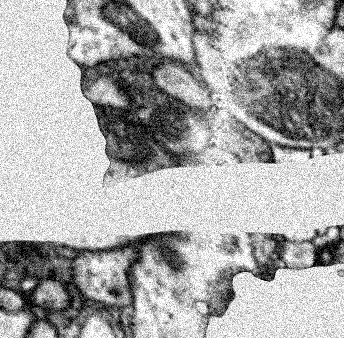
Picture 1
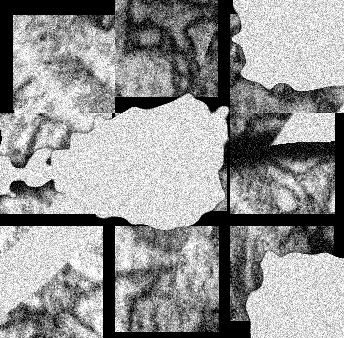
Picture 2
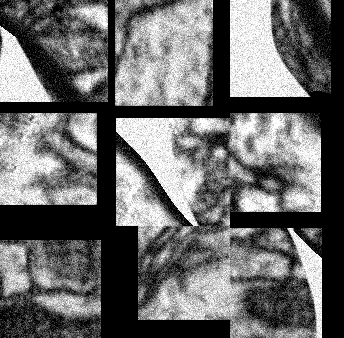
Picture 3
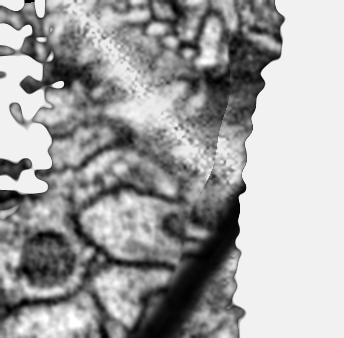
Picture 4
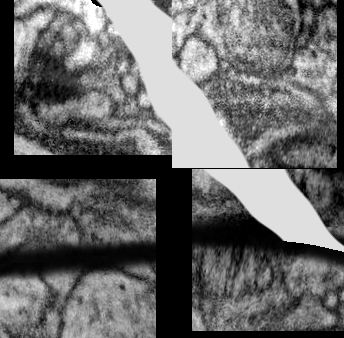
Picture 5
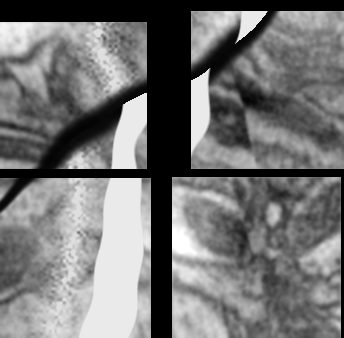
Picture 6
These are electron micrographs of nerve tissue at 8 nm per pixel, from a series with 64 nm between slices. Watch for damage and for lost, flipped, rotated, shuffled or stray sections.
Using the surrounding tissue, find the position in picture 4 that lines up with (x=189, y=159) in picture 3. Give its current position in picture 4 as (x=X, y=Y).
(x=149, y=42)

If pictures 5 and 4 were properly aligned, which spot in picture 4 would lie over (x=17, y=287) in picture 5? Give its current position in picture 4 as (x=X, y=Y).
(x=80, y=316)

